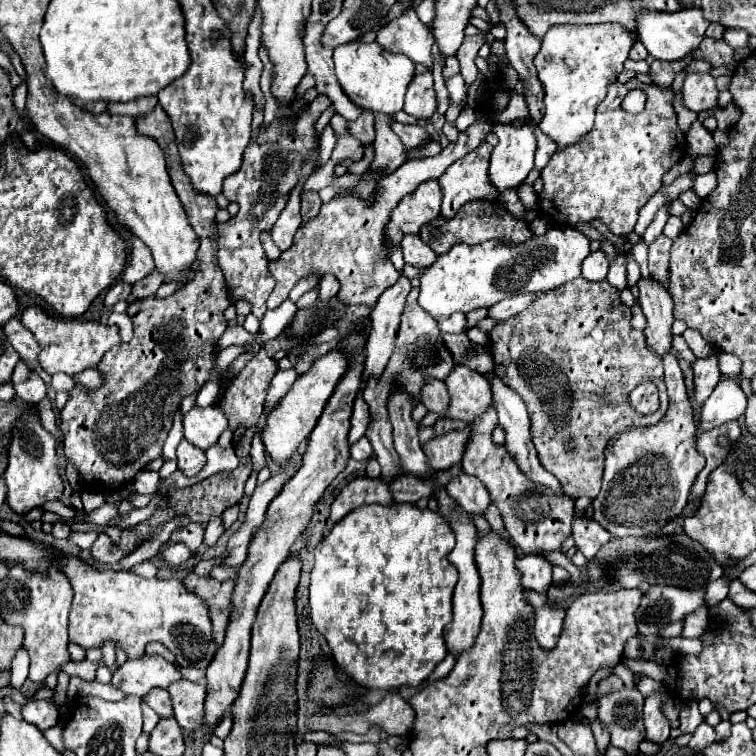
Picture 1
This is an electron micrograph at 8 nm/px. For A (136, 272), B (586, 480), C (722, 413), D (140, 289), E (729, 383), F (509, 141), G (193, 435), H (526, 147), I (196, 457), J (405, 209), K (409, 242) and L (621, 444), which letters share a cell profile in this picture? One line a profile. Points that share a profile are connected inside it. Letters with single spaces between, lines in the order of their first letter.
A
B
C E
D
F H
G
I
J
K
L

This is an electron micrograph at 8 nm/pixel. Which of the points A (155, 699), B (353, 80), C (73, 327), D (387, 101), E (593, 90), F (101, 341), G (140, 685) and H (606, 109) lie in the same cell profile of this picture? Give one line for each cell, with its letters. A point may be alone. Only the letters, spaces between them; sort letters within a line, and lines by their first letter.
A
B D
C F
E
G
H

